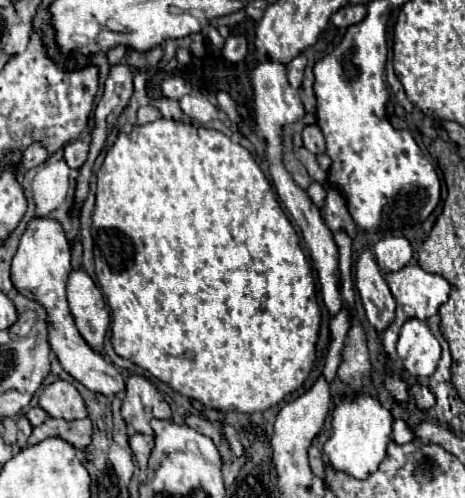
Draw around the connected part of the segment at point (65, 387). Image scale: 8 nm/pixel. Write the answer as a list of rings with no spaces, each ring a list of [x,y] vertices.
[[[54,381],[52,385],[48,385],[40,393],[38,405],[50,417],[58,417],[58,419],[66,419],[66,421],[84,419],[88,415],[80,393],[66,381]]]

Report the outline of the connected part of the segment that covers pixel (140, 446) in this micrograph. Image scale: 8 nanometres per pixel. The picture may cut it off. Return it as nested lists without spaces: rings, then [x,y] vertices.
[[[136,433],[136,435],[130,437],[130,447],[132,447],[132,453],[134,453],[136,459],[138,459],[138,467],[140,467],[140,471],[146,471],[146,467],[148,467],[148,459],[150,459],[152,449],[154,449],[154,437]]]

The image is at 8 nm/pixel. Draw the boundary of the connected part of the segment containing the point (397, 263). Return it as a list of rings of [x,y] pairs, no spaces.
[[[384,237],[374,245],[374,257],[384,275],[402,269],[402,265],[408,265],[412,259],[410,241],[406,237]]]

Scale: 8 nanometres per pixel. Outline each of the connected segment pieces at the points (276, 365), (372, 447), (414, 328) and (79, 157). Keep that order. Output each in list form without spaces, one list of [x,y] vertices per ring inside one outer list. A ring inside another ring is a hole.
[[[156,119],[146,125],[134,127],[130,133],[118,135],[116,143],[108,149],[106,159],[96,173],[98,191],[96,205],[92,211],[92,237],[94,237],[94,263],[96,277],[102,285],[106,301],[110,305],[114,351],[132,361],[134,365],[150,371],[156,379],[168,383],[174,391],[184,397],[196,399],[206,407],[218,411],[240,411],[256,413],[274,407],[288,393],[296,391],[310,375],[316,361],[321,309],[316,299],[316,283],[307,257],[300,249],[300,239],[278,203],[276,189],[268,183],[262,169],[254,161],[248,149],[232,143],[224,133],[206,127],[182,125],[170,119]]]
[[[358,393],[352,397],[344,397],[332,417],[332,437],[324,443],[324,453],[336,471],[342,471],[356,479],[368,479],[382,459],[386,457],[386,447],[390,443],[392,433],[392,415],[386,411],[380,401],[368,393]]]
[[[416,317],[404,321],[396,351],[402,367],[418,379],[430,377],[440,359],[438,339],[432,335],[430,327]]]
[[[76,139],[64,147],[64,159],[72,169],[80,169],[88,159],[88,151],[90,151],[90,141],[88,139]]]

